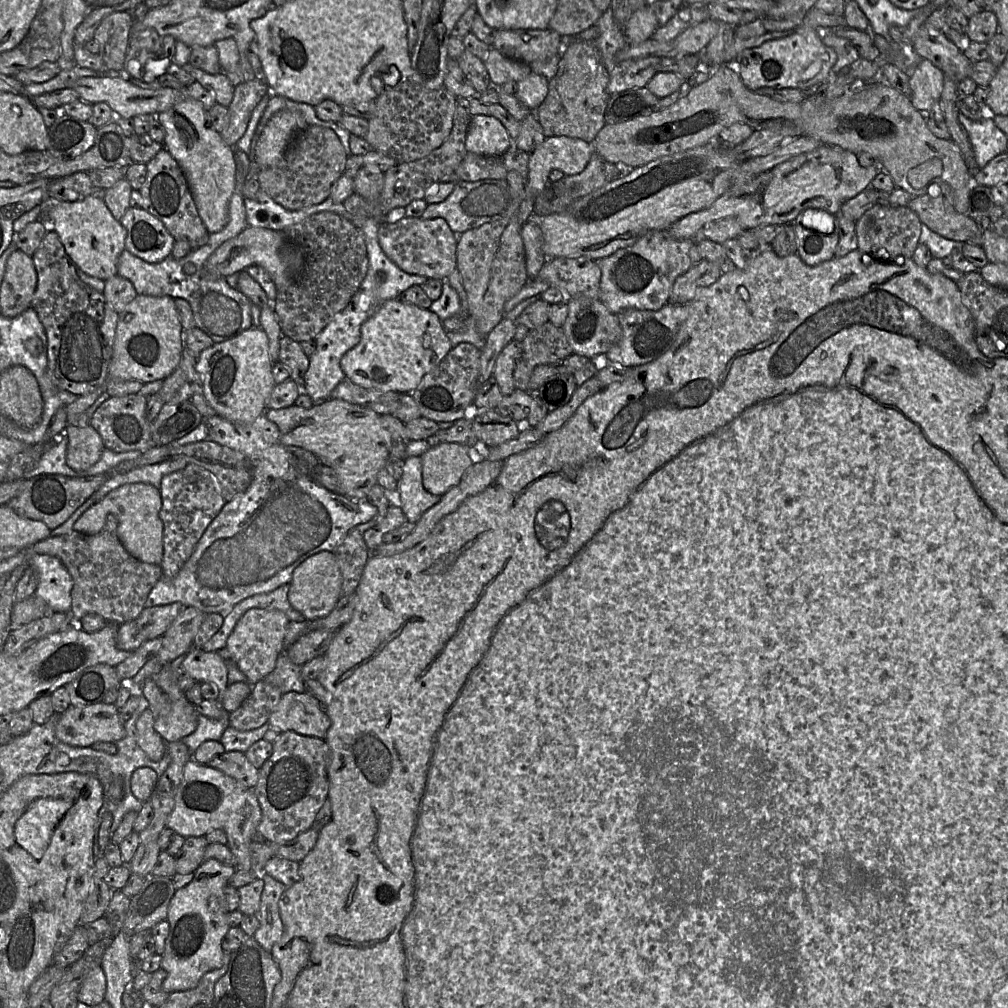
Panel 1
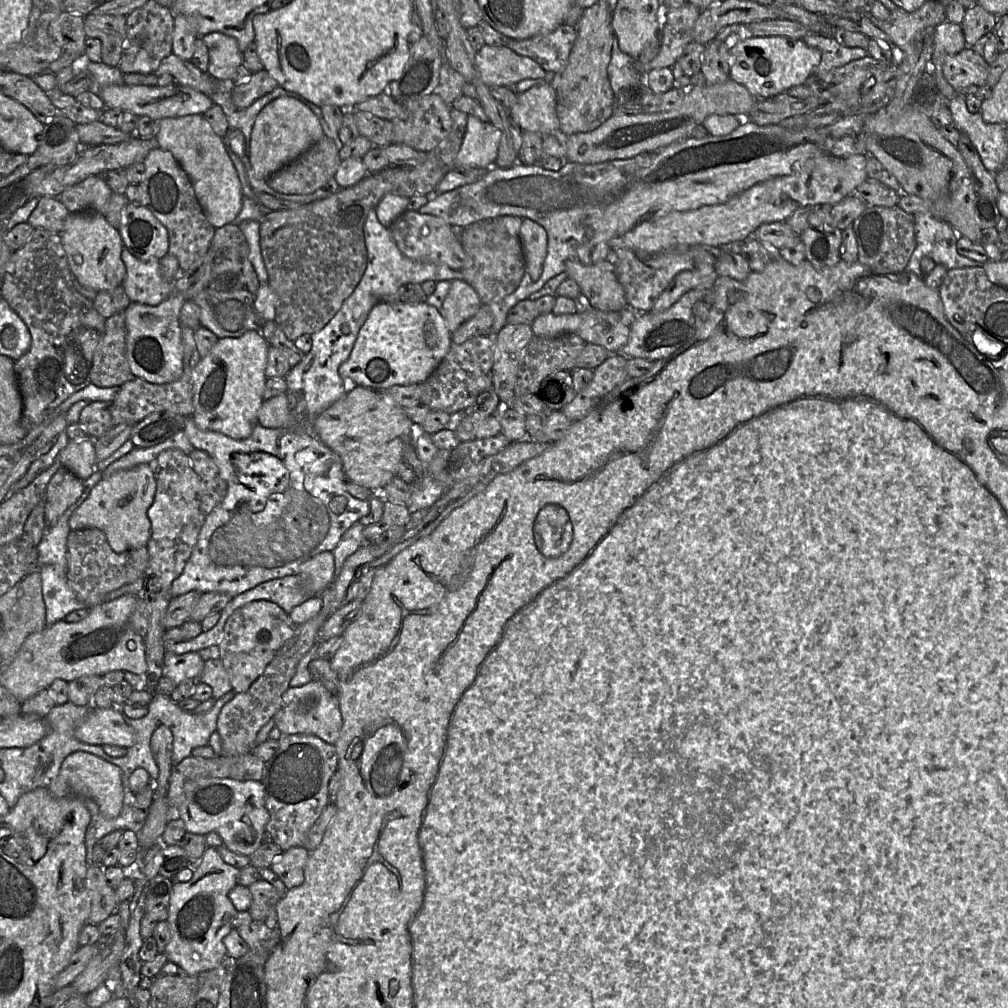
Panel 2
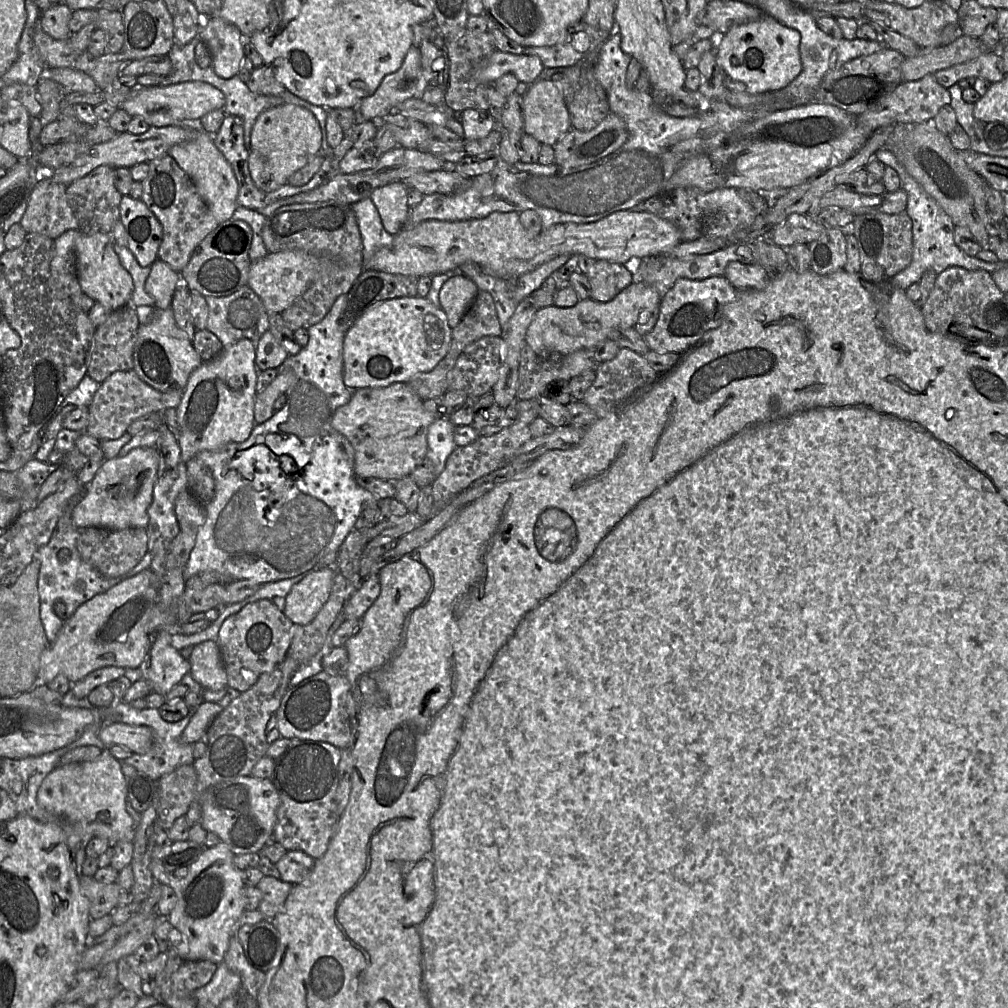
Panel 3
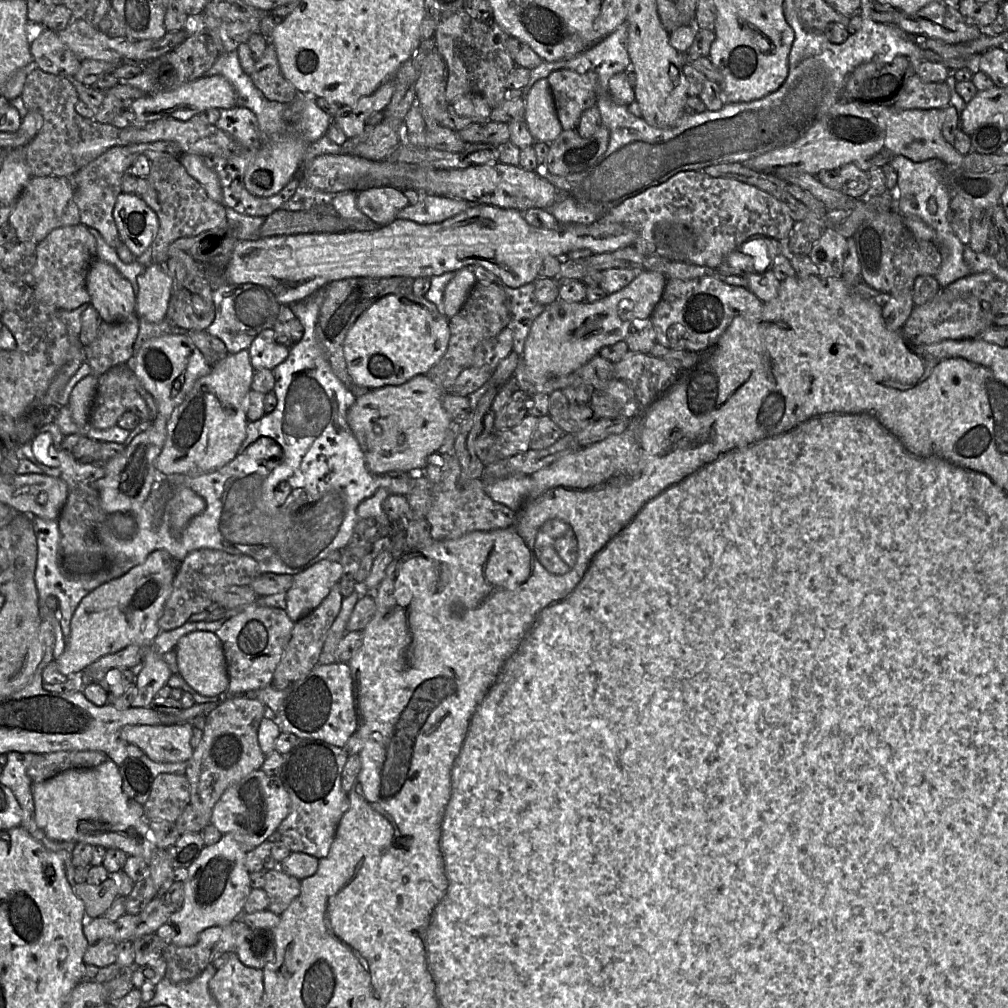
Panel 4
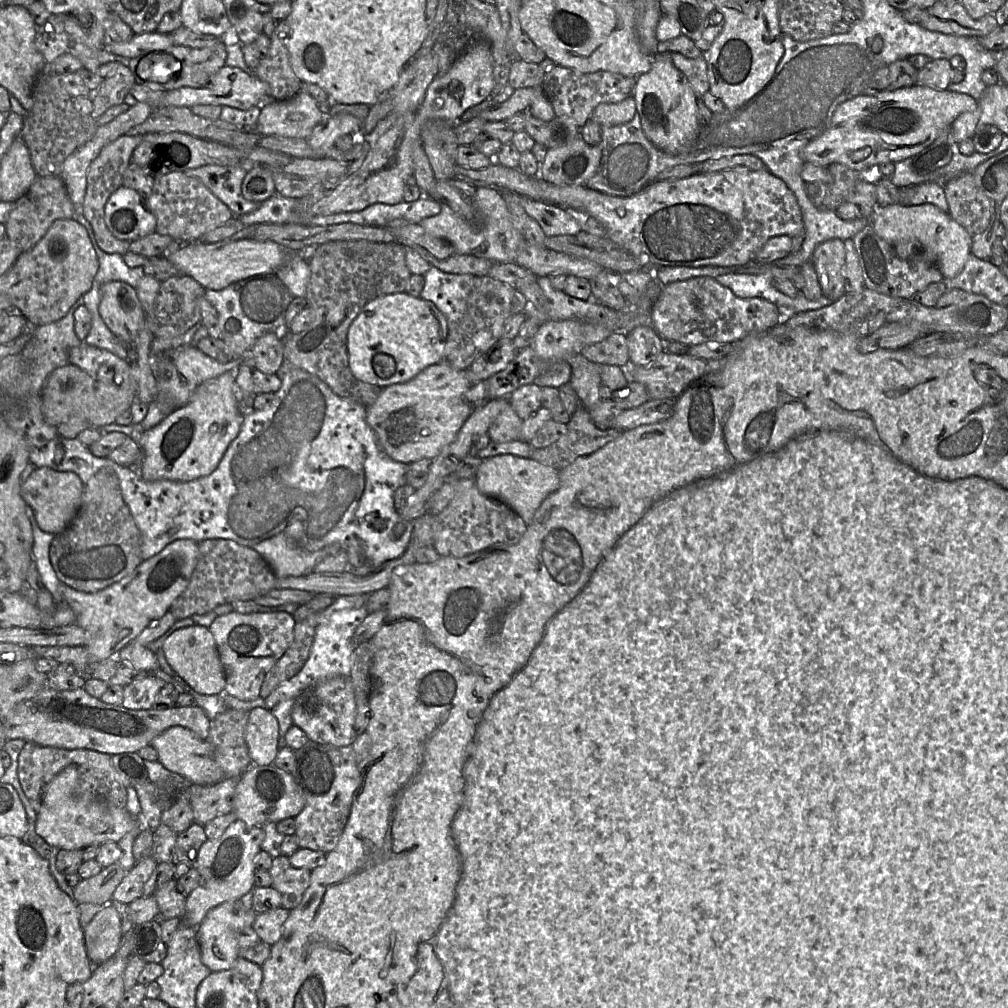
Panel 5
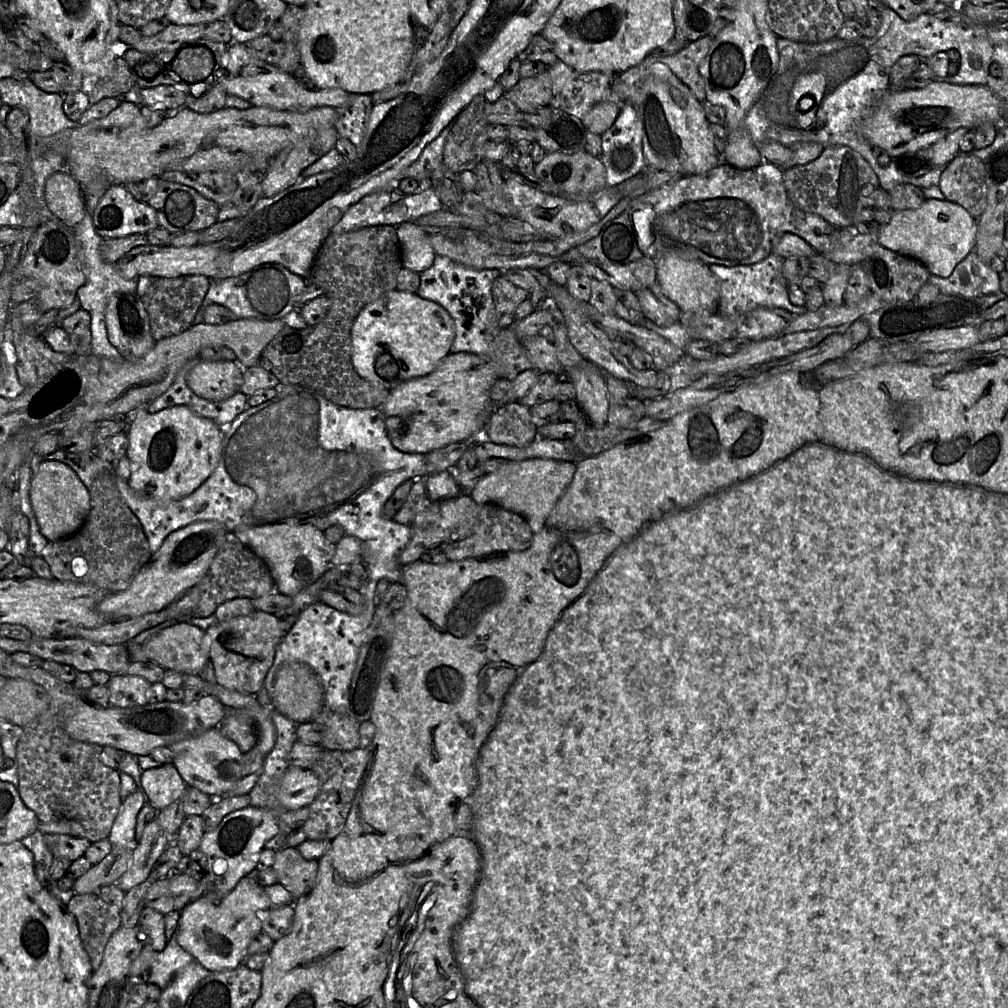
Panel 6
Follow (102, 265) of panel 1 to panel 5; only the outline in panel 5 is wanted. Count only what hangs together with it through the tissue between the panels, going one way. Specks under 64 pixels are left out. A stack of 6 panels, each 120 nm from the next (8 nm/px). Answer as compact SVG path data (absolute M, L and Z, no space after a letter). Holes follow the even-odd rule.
M120 281L105 283L100 288L98 310L110 332L131 347L145 319L136 289Z

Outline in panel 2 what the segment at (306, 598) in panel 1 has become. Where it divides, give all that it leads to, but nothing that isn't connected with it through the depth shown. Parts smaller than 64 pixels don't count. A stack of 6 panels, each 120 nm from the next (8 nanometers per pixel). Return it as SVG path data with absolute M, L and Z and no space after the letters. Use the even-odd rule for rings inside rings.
M321 552L305 561L300 567L298 576L312 596L321 596L335 579L333 552Z

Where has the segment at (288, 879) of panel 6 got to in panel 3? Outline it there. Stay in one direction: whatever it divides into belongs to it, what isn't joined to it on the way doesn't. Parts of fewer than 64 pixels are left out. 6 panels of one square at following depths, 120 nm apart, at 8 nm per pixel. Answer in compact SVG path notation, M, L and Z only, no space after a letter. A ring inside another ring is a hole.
M263 876L256 887L262 893L258 910L266 920L272 920L281 911L293 885L280 878Z

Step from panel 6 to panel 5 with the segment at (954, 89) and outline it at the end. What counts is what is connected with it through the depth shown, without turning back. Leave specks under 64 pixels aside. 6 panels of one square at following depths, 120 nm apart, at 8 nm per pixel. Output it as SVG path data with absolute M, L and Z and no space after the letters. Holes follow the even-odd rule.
M916 84L877 95L859 95L837 107L831 126L803 149L803 160L818 166L840 163L868 177L882 163L895 163L920 153L961 113L976 108L977 100L970 95Z

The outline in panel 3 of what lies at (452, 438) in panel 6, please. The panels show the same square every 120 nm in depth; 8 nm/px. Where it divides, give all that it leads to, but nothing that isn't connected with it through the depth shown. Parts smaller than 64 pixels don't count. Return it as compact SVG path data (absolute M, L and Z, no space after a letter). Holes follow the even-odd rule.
M394 383L387 387L354 390L351 400L336 410L332 426L344 435L354 448L354 472L357 477L397 481L408 477L422 463L428 449L428 428L436 420L435 416L424 408L423 403L408 383Z

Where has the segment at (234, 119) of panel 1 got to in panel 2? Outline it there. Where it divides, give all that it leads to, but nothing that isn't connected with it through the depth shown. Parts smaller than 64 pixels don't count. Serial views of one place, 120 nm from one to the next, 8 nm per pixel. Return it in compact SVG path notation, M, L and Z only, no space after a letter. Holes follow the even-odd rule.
M262 69L252 73L242 83L236 84L232 92L233 104L238 109L245 109L277 87L279 87L278 82L265 69Z

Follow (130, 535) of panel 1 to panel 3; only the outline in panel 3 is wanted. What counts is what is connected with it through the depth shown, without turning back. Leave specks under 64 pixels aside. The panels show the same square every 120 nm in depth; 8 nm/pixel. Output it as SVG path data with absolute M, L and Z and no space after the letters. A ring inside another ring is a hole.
M138 447L123 457L104 460L84 497L75 505L72 522L76 528L102 527L109 530L146 528L148 508L157 481L159 456L155 447Z

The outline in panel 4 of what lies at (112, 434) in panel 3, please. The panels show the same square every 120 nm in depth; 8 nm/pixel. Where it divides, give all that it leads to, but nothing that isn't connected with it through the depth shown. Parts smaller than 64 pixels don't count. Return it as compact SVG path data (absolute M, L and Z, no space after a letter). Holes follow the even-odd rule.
M130 366L114 367L100 376L88 426L102 430L117 426L118 420L127 411L122 395L130 390L136 390L141 396L146 391Z

